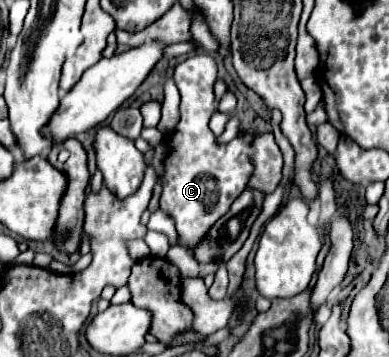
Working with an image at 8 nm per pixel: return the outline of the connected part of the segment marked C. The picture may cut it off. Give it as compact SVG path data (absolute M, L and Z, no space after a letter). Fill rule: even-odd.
M209 54L189 56L175 68L173 78L181 94L181 120L171 136L171 154L165 162L161 210L173 216L181 244L189 248L203 238L215 218L221 218L245 190L251 176L249 148L253 136L235 138L225 146L215 144L215 136L207 124L211 114L217 110L213 96L217 64Z

